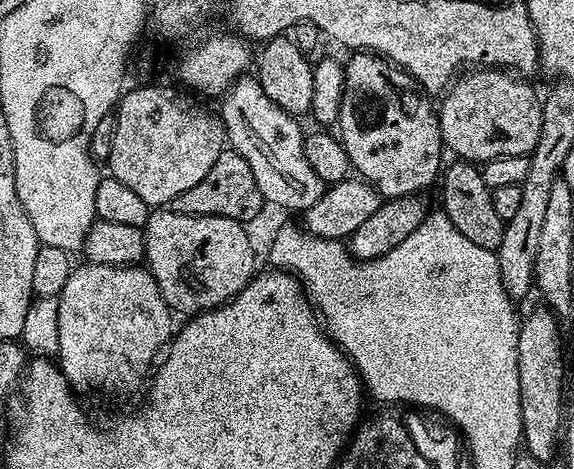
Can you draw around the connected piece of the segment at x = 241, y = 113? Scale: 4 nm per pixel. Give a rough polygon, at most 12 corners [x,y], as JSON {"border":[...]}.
{"border":[[242,76],[220,99],[264,203],[305,212],[327,185],[300,121]]}

